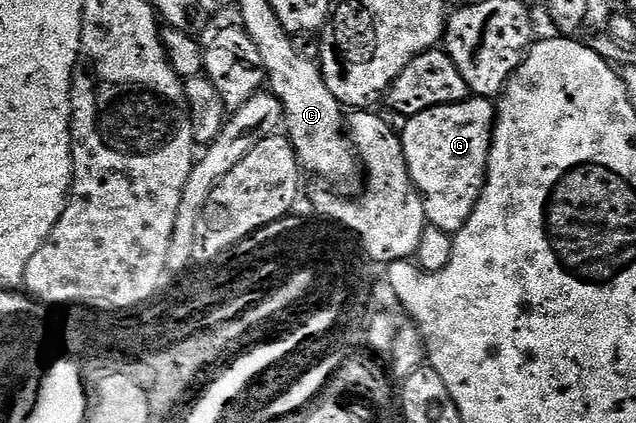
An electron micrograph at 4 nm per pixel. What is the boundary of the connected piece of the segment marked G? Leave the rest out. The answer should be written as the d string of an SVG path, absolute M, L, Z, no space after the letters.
M471 97L463 103L453 103L452 105L440 105L428 109L419 115L409 116L405 120L406 128L401 128L402 148L404 149L404 161L408 165L408 173L412 177L415 189L422 195L422 204L426 210L426 221L429 226L436 229L444 229L451 233L457 233L463 225L468 221L468 217L474 211L475 205L478 204L478 198L482 196L482 189L486 186L486 166L490 161L490 140L494 133L494 125L496 122L496 107L491 100L481 97Z

